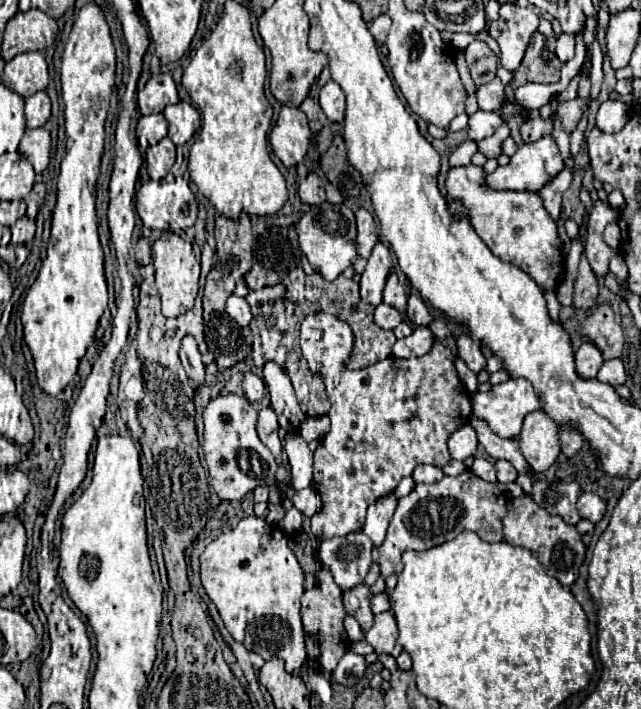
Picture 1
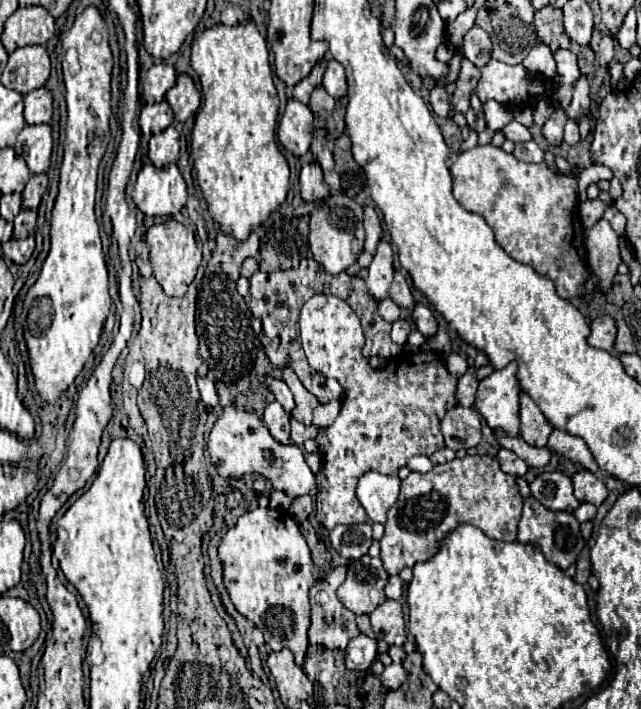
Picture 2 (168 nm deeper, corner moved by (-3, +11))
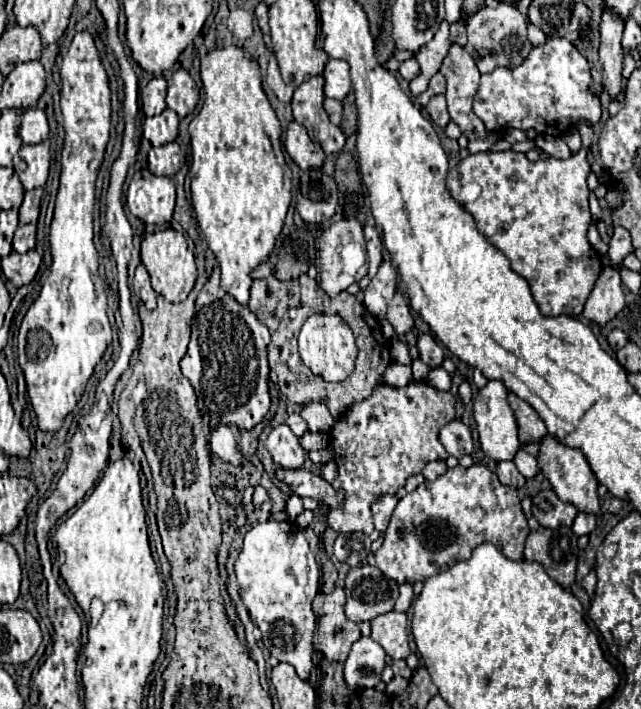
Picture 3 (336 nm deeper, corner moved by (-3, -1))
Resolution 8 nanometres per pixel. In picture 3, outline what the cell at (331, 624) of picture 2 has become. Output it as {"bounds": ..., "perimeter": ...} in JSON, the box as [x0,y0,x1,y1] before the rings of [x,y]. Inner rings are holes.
{"bounds":[314,586,360,662],"perimeter":[[[340,586],[334,592],[320,592],[314,602],[314,614],[318,616],[318,628],[314,634],[314,648],[326,659],[334,662],[344,662],[350,646],[360,638],[360,628],[344,614],[346,596]]]}

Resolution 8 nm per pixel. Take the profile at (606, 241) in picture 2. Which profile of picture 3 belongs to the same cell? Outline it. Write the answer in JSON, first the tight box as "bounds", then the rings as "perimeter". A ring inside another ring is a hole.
{"bounds":[582,268,624,324],"perimeter":[[[604,268],[588,302],[584,304],[582,316],[594,324],[608,324],[624,308],[624,292],[620,274],[614,268]]]}

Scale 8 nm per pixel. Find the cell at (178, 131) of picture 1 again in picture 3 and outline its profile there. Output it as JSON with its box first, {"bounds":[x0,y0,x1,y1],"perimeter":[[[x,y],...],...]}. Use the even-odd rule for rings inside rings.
{"bounds":[166,70,198,118],"perimeter":[[[176,70],[172,74],[172,82],[168,84],[168,96],[166,96],[166,104],[170,110],[174,110],[180,118],[188,116],[196,104],[198,104],[198,88],[196,82],[192,80],[192,76],[188,74],[188,70]]]}

